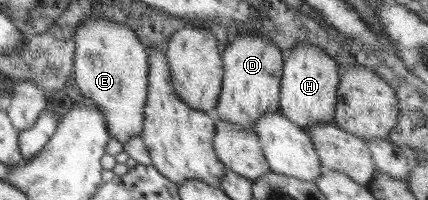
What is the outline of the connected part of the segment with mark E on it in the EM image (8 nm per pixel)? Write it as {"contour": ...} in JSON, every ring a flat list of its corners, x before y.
{"contour":[[94,16,85,18,85,21,77,27,74,37,76,44,74,73,77,86,85,98,92,100,99,107,107,123,110,138,119,140,124,146,130,138,140,135,143,130,144,108,148,93,148,51,133,29,123,24,113,24,105,18]]}

